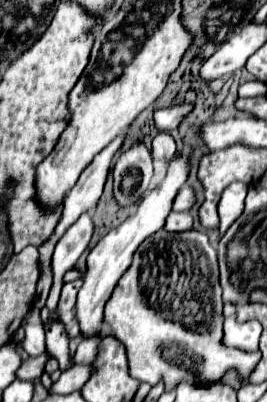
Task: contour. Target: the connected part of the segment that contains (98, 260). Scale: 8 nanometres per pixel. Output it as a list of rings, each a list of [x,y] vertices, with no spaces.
[[[180,153],[180,157],[176,157],[170,163],[168,175],[164,177],[164,181],[144,195],[142,203],[138,205],[138,211],[132,217],[128,217],[120,227],[116,227],[108,235],[104,235],[98,241],[98,245],[90,251],[88,271],[84,275],[84,285],[82,285],[82,289],[78,293],[78,301],[76,301],[76,319],[78,319],[78,325],[80,325],[80,335],[82,337],[94,337],[96,333],[100,333],[102,311],[104,311],[104,303],[106,303],[108,295],[112,293],[120,275],[130,267],[132,253],[138,249],[138,245],[146,237],[150,237],[154,231],[164,227],[164,221],[166,221],[166,217],[172,209],[172,201],[174,201],[178,189],[184,185],[186,177],[188,177],[188,153]]]

